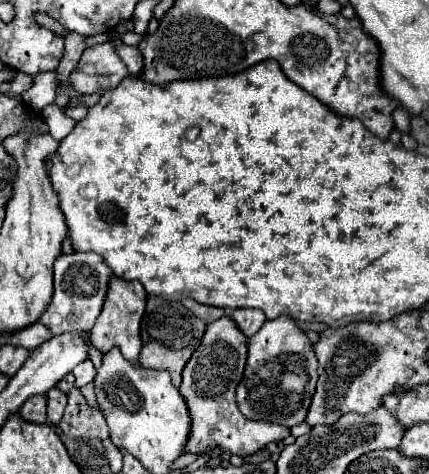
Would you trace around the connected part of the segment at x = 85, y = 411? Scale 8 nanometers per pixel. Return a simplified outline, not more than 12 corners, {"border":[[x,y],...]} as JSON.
{"border":[[78,388],[58,428],[72,438],[108,438],[100,410]]}

